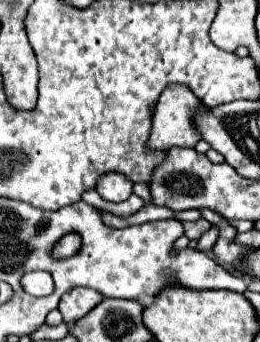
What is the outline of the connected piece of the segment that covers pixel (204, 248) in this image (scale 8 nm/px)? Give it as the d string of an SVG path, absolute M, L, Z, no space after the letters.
M213 226L205 236L201 236L199 238L199 244L197 244L197 250L201 250L201 252L205 252L205 254L209 254L211 250L213 250L213 242L217 240L217 234L219 234L219 228L217 226Z

